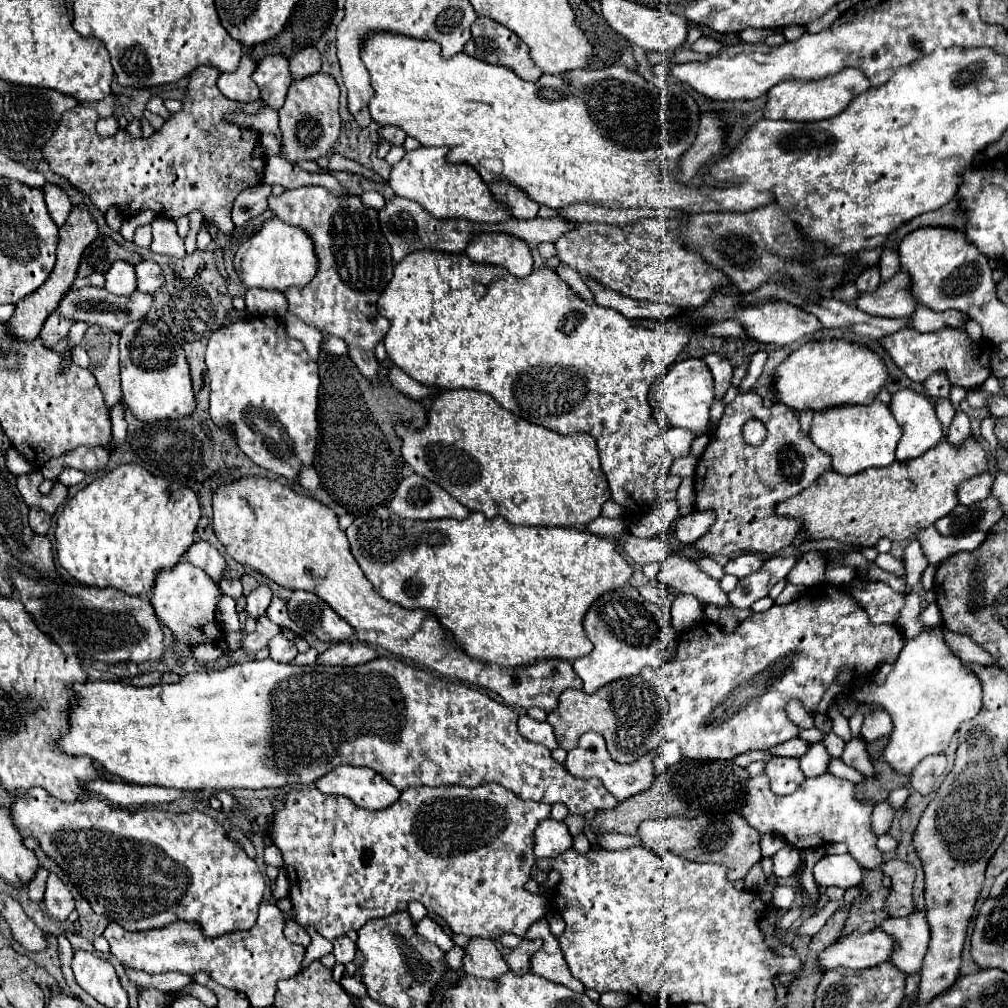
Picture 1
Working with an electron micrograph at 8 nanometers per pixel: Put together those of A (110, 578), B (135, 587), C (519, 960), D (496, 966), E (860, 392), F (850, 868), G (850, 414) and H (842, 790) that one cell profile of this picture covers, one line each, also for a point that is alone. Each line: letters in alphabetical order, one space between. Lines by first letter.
A B
C
D
E
F
G
H

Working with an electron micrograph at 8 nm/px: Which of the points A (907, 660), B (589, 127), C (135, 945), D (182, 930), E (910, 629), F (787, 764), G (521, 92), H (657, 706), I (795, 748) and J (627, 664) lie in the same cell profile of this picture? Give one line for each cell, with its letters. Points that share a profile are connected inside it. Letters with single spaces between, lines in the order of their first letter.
A
B G
C D
E
F
H
I
J

